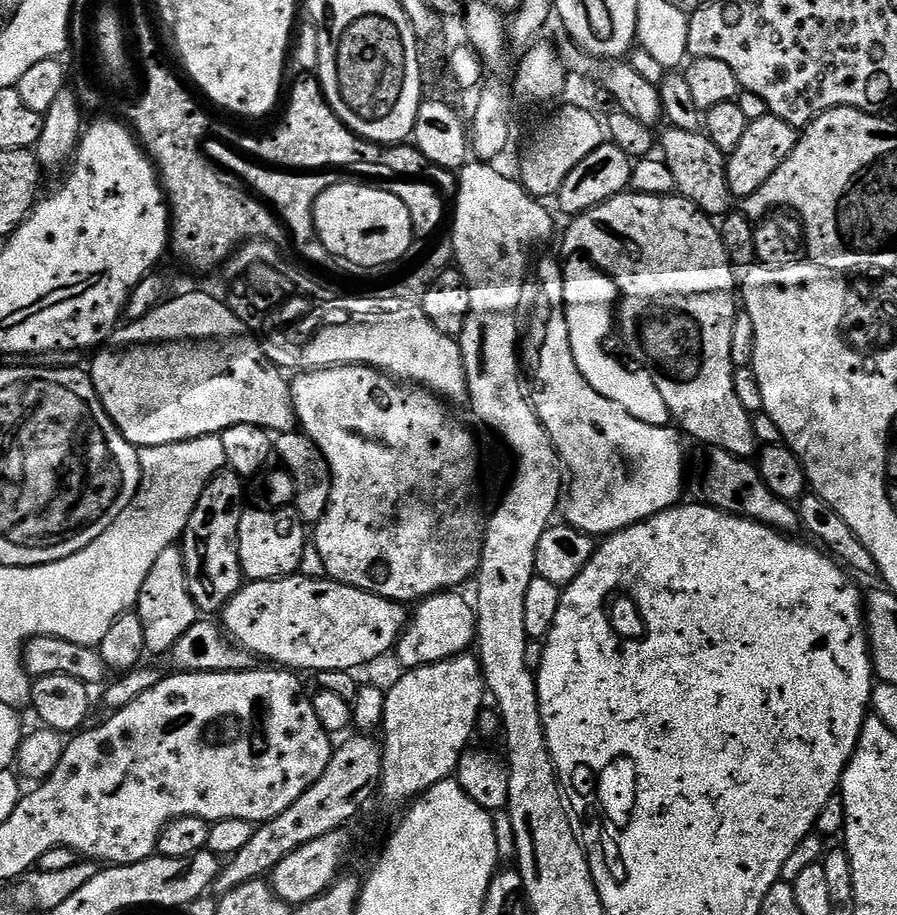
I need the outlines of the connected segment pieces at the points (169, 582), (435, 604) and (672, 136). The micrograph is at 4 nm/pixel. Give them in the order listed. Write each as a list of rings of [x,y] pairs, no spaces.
[[[173,546],[158,554],[158,562],[146,574],[146,582],[142,582],[140,596],[134,609],[137,616],[142,618],[142,628],[146,633],[146,649],[149,653],[166,654],[194,626],[198,619],[198,609],[194,598],[190,596],[188,579],[184,569],[184,554],[179,547]]]
[[[456,590],[440,592],[437,596],[428,596],[415,605],[408,621],[408,627],[404,629],[404,635],[400,637],[399,644],[394,649],[397,656],[405,665],[405,669],[422,668],[425,666],[440,666],[443,660],[464,652],[473,647],[476,630],[476,609],[460,597]]]
[[[668,126],[658,136],[658,148],[664,164],[670,167],[670,174],[674,177],[676,192],[694,202],[710,218],[723,217],[731,207],[731,193],[725,178],[727,159],[725,153],[718,150],[718,146],[711,142],[707,133],[678,130]]]

